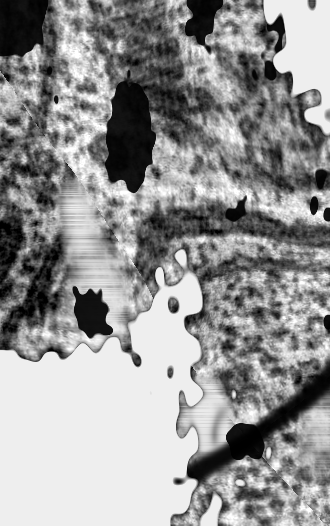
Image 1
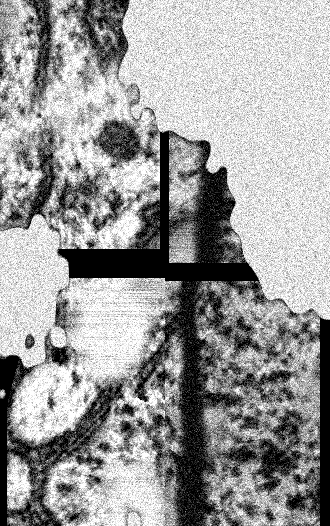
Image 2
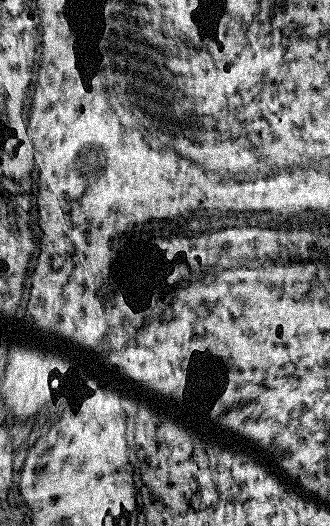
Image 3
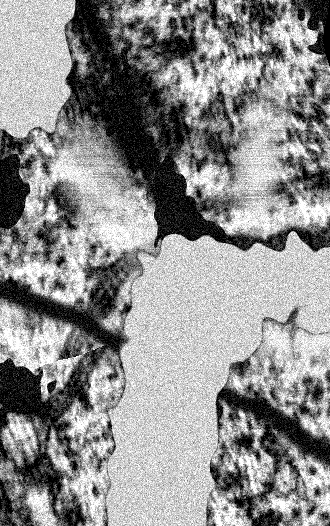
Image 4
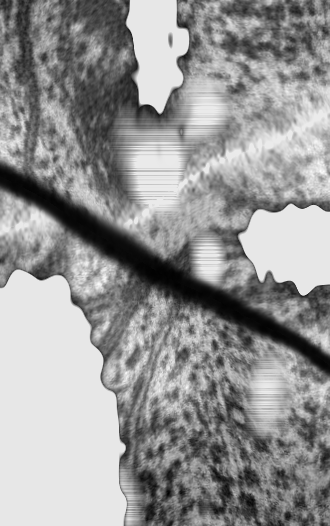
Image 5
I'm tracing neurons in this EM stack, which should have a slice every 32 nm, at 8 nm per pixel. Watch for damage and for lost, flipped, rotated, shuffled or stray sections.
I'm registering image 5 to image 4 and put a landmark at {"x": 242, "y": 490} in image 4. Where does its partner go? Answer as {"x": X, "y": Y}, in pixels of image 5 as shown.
{"x": 222, "y": 467}

